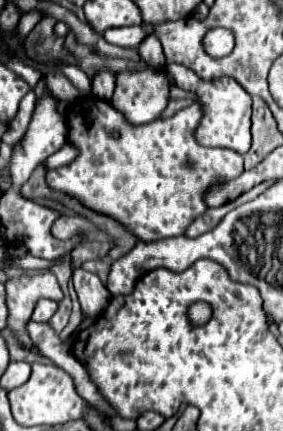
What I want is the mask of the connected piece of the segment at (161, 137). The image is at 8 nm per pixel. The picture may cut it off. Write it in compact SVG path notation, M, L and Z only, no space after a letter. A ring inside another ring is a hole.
M94 96L78 98L68 106L66 116L68 144L78 150L78 156L70 164L50 170L46 174L46 182L52 190L64 192L80 200L86 208L114 218L138 240L162 240L168 236L180 236L196 216L206 212L204 192L208 190L208 186L218 180L236 178L244 172L244 158L236 150L204 148L196 142L194 130L198 128L202 114L202 104L194 102L192 106L182 108L170 118L158 118L142 126L130 126L130 122L126 122L126 116L120 110L114 110L110 102L102 102ZM112 132L118 132L120 138L114 138Z

